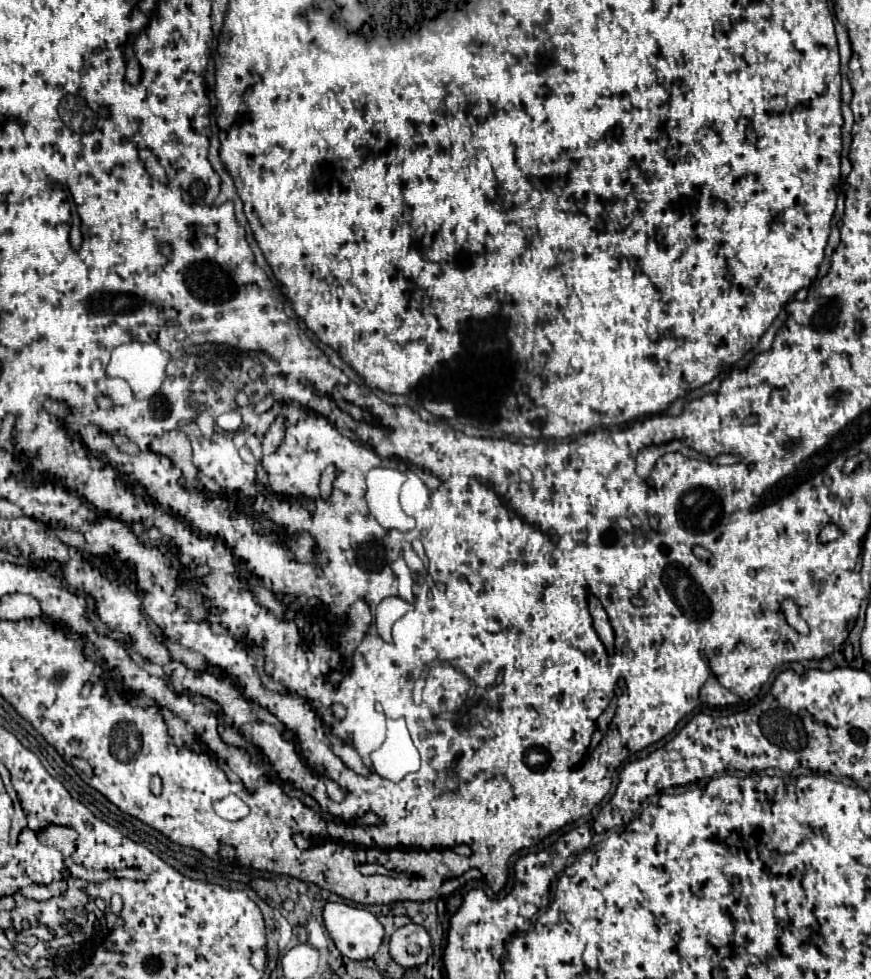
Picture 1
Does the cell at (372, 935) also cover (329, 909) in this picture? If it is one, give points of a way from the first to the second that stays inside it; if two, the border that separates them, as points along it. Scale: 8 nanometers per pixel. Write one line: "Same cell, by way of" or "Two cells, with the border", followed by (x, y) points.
Same cell, by way of (350, 929)

